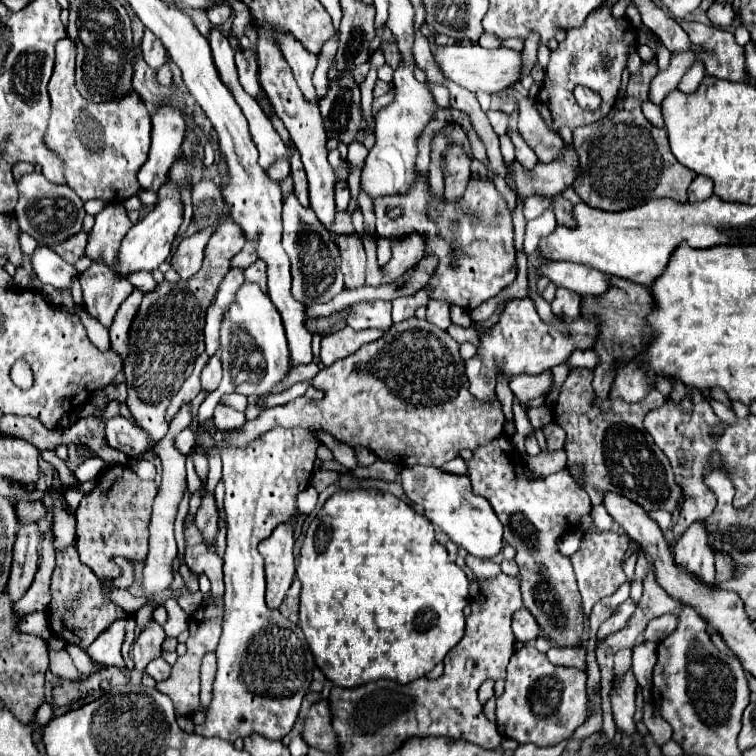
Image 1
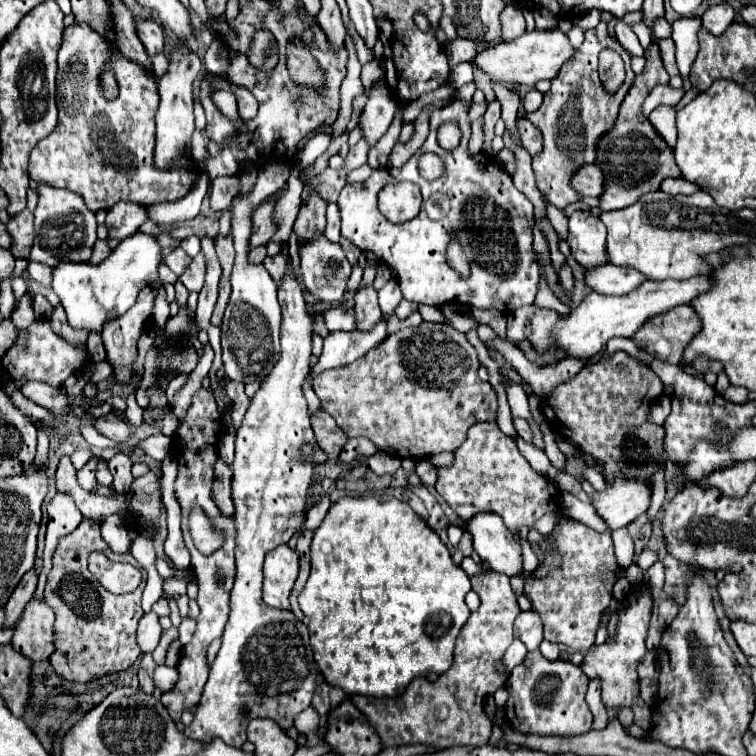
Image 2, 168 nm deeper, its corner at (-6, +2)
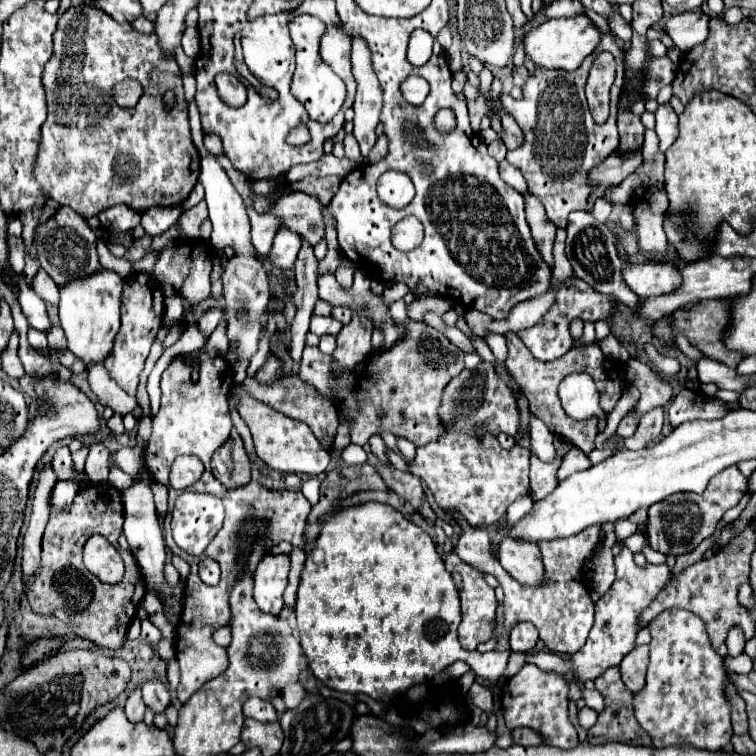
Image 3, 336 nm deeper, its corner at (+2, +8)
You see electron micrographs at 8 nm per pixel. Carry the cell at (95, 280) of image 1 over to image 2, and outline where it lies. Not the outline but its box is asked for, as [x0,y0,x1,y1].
[103,286,153,382]

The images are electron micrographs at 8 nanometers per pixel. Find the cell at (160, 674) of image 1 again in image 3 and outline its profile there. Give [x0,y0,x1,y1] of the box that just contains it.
[143,680,169,714]

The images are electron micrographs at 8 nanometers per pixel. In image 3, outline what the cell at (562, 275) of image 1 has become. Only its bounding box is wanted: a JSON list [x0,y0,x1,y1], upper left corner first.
[623,262,681,298]

